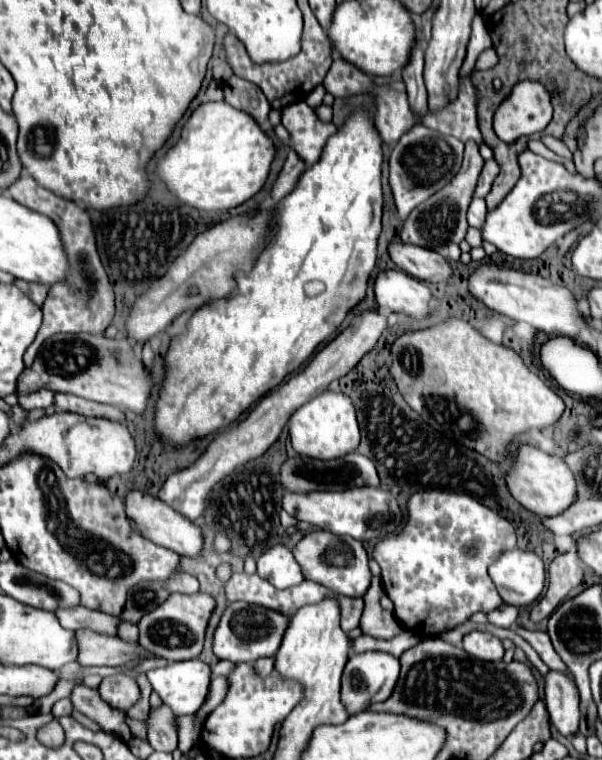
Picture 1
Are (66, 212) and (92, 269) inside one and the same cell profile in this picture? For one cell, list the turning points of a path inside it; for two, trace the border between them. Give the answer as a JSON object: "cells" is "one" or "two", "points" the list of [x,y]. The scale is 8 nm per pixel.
{"cells":"one","points":[[79,242]]}

